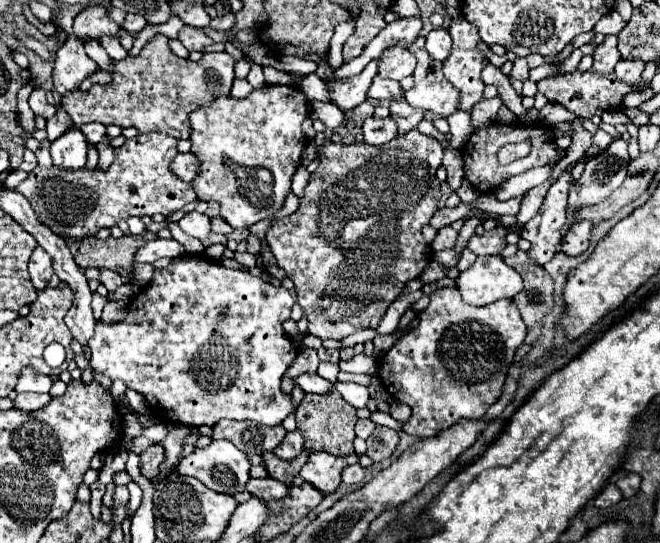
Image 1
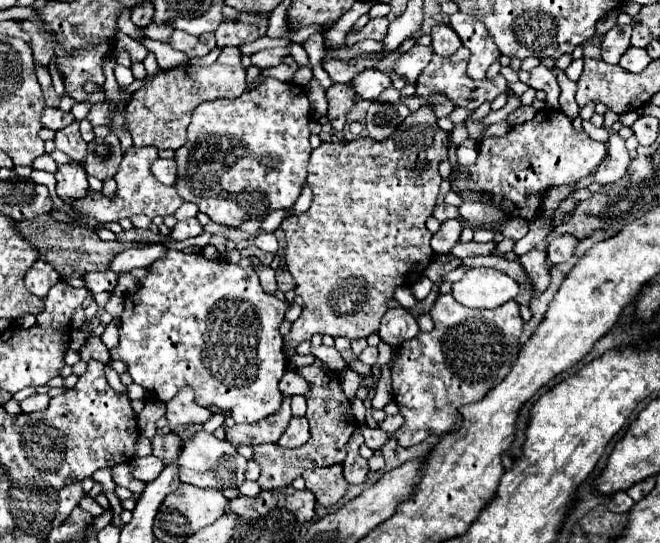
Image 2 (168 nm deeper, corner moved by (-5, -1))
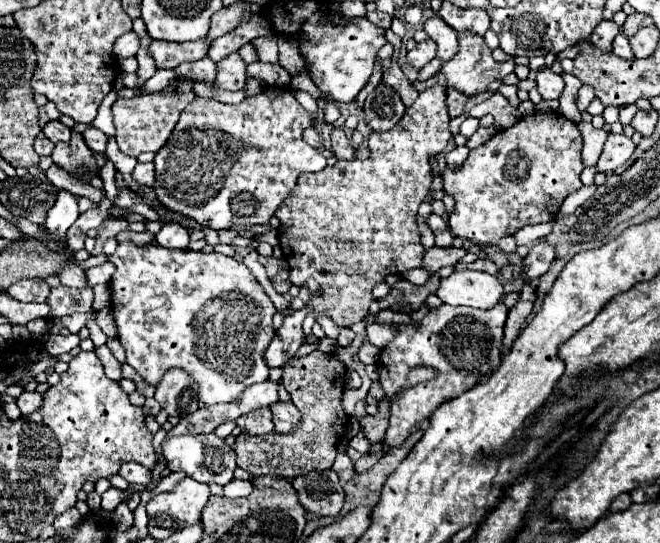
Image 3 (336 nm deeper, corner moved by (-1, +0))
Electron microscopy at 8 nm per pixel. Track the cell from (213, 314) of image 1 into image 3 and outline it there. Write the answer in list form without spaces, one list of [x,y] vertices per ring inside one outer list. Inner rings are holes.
[[[119,244],[115,254],[109,256],[109,260],[117,266],[117,270],[109,282],[109,290],[111,290],[111,310],[115,316],[117,330],[119,330],[119,342],[127,352],[127,364],[133,366],[145,382],[157,386],[169,368],[181,368],[197,382],[199,402],[203,402],[203,404],[231,404],[231,402],[237,402],[237,398],[243,394],[243,390],[247,386],[257,384],[257,382],[265,382],[269,378],[269,366],[265,366],[263,354],[275,336],[273,314],[277,312],[277,308],[269,300],[269,296],[265,294],[265,290],[261,288],[257,278],[253,276],[253,272],[243,262],[237,262],[235,258],[229,258],[229,256],[223,256],[217,252],[203,254],[203,252],[193,252],[193,250],[171,250],[171,248],[161,248],[157,244],[149,244],[147,248],[137,248],[133,244]]]

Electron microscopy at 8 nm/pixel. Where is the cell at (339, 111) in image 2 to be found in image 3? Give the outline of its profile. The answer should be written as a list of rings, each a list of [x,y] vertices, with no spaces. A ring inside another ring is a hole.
[[[333,128],[331,132],[331,144],[333,144],[333,152],[337,154],[339,160],[353,160],[353,148],[349,144],[349,140],[345,138],[341,128]]]

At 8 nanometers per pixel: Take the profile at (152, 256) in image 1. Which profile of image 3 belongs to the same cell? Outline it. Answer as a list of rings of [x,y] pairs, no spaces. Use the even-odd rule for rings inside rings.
[[[105,262],[105,264],[99,264],[95,268],[89,268],[87,270],[87,278],[89,278],[89,286],[95,286],[95,284],[107,284],[111,280],[115,272],[115,266],[113,262]]]

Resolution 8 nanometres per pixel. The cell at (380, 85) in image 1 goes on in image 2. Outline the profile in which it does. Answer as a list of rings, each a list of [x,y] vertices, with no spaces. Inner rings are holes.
[[[365,69],[351,81],[351,85],[359,97],[375,101],[383,89],[391,87],[391,79],[387,73],[381,73],[377,69]]]

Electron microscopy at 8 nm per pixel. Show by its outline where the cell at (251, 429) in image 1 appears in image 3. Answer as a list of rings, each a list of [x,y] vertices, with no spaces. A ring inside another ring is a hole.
[[[269,408],[253,410],[241,418],[235,420],[235,424],[249,436],[263,436],[273,432],[273,414]]]

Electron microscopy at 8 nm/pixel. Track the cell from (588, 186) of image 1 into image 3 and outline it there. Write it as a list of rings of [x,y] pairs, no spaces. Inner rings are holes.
[[[609,134],[603,154],[597,162],[597,170],[605,172],[605,174],[613,172],[617,166],[621,166],[629,160],[633,150],[635,150],[635,144],[631,142],[631,138],[623,136],[623,134]]]

